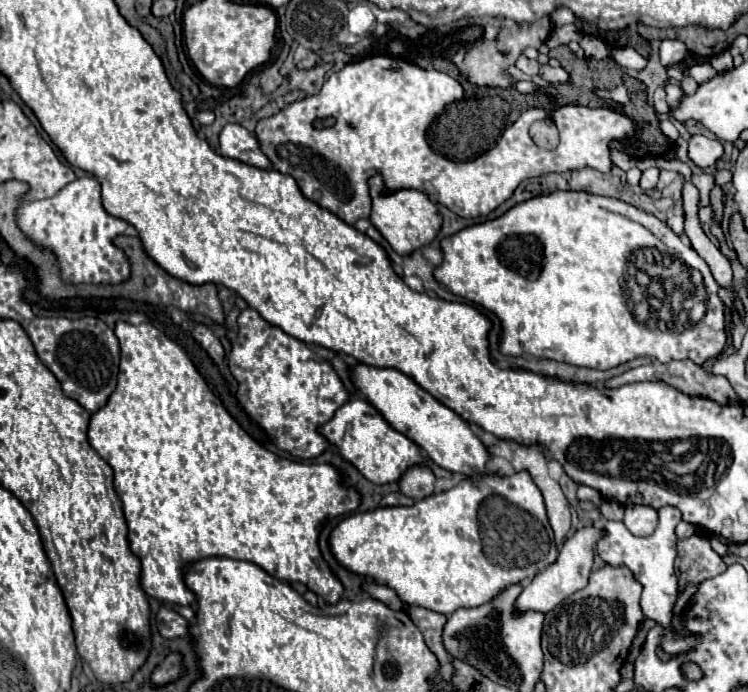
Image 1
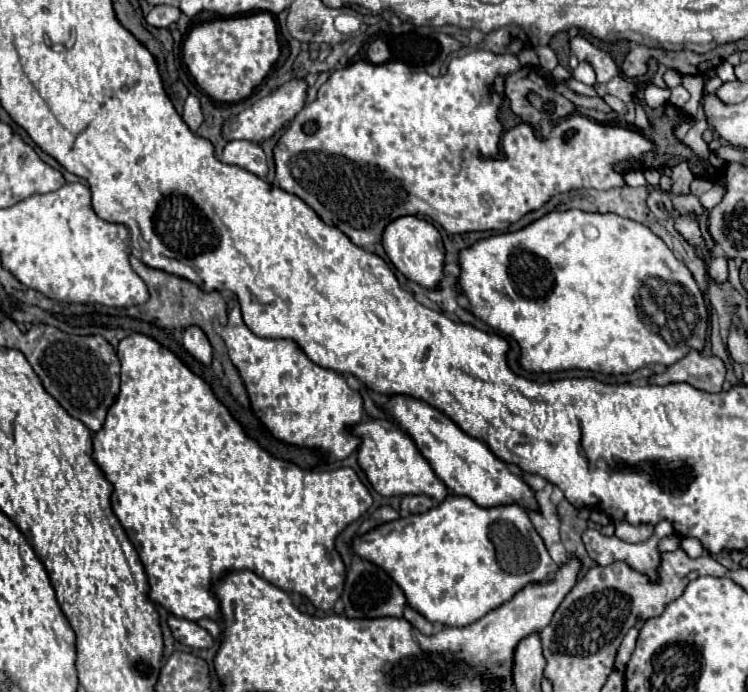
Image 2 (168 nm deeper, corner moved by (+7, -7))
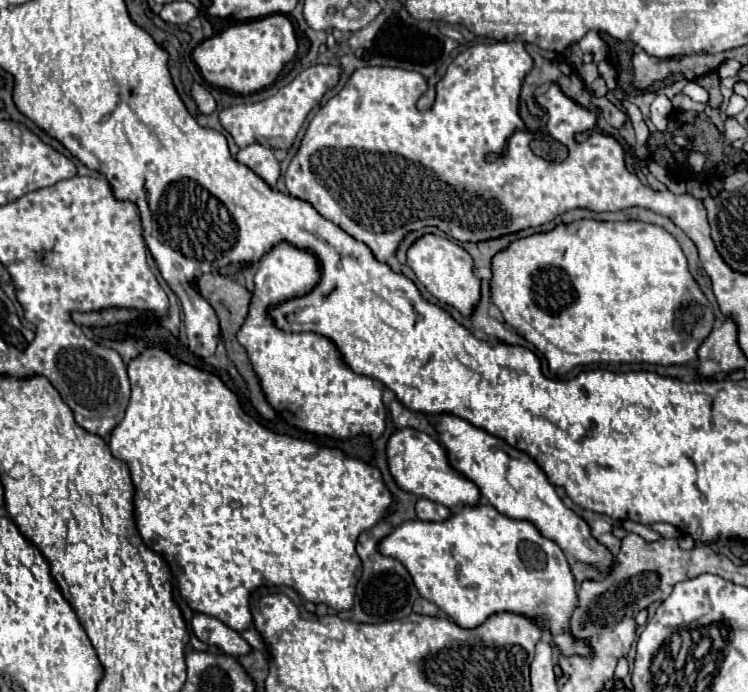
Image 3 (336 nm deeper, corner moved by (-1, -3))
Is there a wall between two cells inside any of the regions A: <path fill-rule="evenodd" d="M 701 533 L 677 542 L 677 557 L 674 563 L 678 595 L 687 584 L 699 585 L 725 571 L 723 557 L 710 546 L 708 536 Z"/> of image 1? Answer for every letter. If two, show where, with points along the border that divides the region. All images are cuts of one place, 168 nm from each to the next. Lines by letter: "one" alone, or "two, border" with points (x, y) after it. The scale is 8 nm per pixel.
A: one

